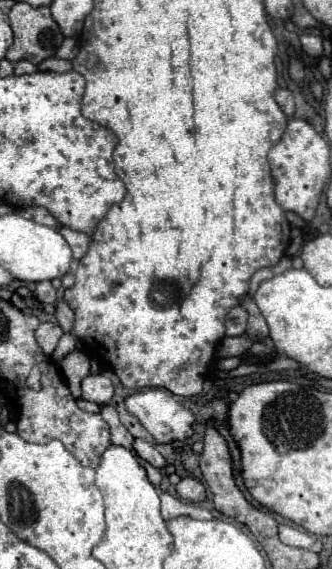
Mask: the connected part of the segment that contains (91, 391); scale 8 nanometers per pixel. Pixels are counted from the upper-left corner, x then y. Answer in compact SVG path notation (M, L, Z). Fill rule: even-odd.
M98 373L98 375L86 375L82 379L82 397L88 401L96 401L96 403L110 403L114 395L114 385L112 381Z

